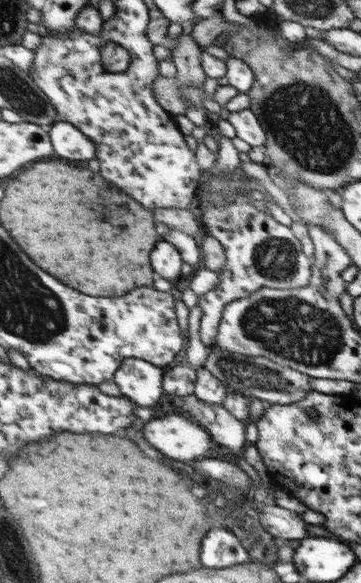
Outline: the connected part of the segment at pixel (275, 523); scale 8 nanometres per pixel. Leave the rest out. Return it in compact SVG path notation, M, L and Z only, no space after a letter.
M274 503L261 506L259 521L275 539L298 539L301 541L309 537L307 535L308 524L303 521L301 515Z

